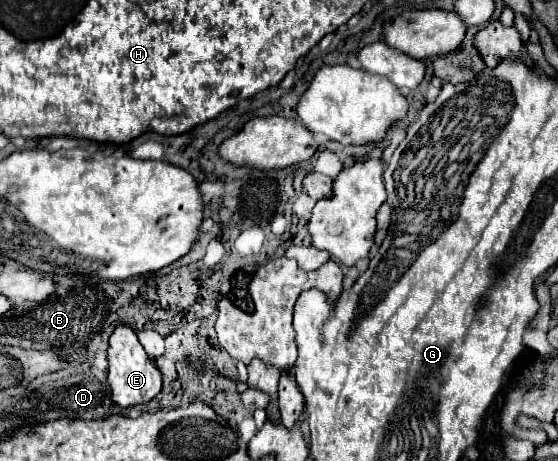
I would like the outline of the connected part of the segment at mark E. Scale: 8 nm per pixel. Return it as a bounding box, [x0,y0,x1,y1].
[107,325,161,407]

